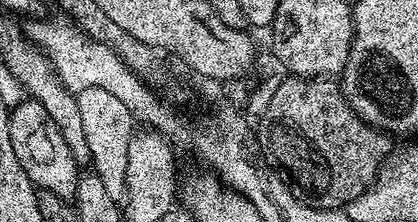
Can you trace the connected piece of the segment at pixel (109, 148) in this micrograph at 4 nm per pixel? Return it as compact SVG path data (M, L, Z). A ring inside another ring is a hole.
M87 88L77 92L76 101L82 117L82 127L86 130L86 143L90 145L92 164L102 178L102 186L106 186L106 194L110 194L112 200L123 201L127 186L127 151L134 131L134 114L126 106L122 106L122 101L114 98L114 94L101 88Z

